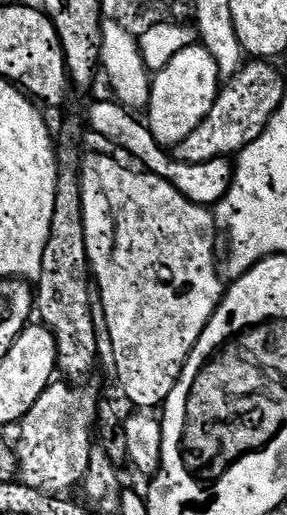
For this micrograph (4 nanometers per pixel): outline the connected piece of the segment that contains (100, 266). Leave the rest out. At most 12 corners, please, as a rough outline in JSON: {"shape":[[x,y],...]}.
{"shape":[[80,163],[88,267],[132,407],[176,386],[226,281],[213,210]]}

